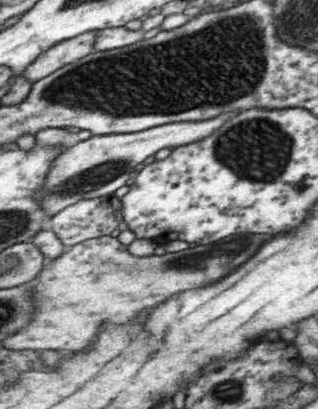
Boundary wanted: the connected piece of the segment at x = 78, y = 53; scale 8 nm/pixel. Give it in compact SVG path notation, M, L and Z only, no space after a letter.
M99 29L78 35L73 39L66 39L45 51L26 67L21 75L31 84L37 83L58 69L63 69L66 65L75 63L87 55L96 51L94 48Z

